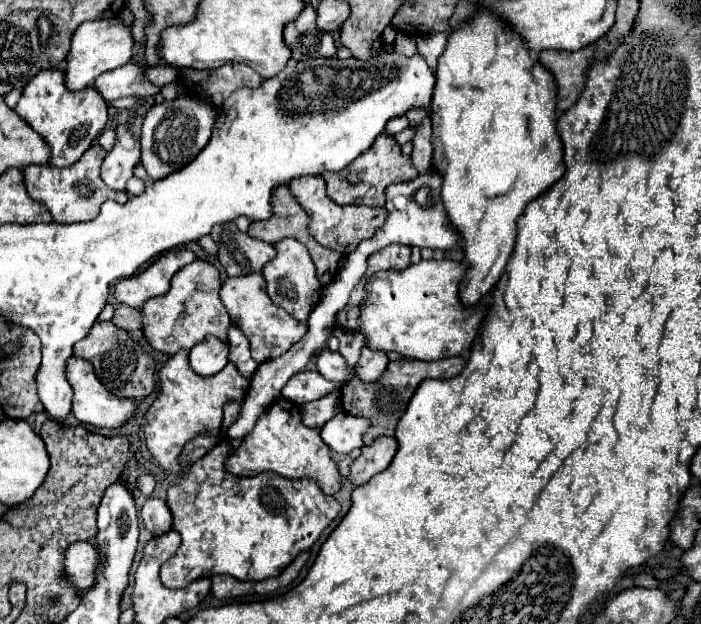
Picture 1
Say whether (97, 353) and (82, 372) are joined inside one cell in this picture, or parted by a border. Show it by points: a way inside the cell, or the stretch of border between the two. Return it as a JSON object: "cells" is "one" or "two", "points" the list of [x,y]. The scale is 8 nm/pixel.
{"cells":"two","points":[[73,356],[89,361],[93,365],[98,381],[110,393],[119,398],[133,399],[133,402],[139,403]]}

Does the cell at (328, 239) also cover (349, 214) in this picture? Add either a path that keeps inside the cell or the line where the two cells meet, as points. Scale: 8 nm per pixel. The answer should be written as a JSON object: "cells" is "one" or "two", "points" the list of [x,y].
{"cells":"one","points":[[337,230]]}

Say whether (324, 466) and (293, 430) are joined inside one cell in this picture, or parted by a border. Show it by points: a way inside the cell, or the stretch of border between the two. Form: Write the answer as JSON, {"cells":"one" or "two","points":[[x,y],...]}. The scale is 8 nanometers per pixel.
{"cells":"one","points":[[320,464]]}

